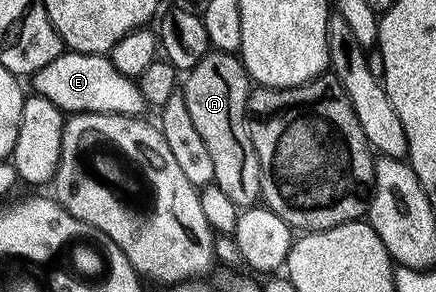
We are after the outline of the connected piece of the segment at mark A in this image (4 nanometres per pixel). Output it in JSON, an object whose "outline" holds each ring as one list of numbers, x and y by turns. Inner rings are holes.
{"outline":[[209,49,206,56,202,56,202,60,198,60,198,64,194,64,194,68,187,71,182,78,182,93,186,100,186,108,190,111,190,116,194,120,195,126,198,127,198,132,202,136,202,141,206,143,206,149,210,152,211,159,214,160,214,176,215,183,233,201,235,206,247,208,255,206,261,201,260,196,260,165,258,164,258,156,254,152,254,144,250,140,250,132,248,131,248,96,250,93,250,79,248,71,244,68,244,63,240,61,236,54,227,54,221,50]]}

